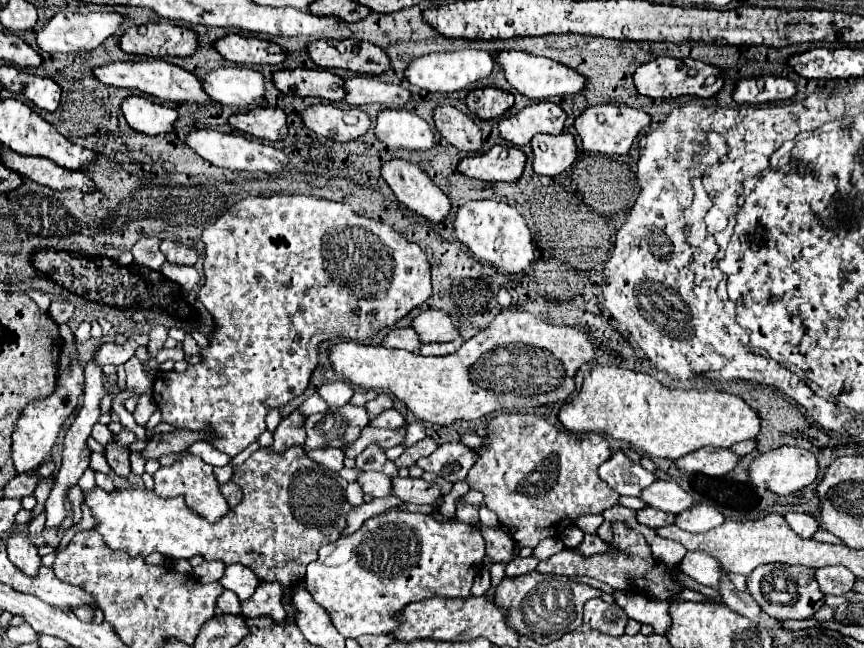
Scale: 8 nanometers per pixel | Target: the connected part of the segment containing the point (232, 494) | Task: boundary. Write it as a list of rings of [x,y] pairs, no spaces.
[[[234,482],[220,484],[220,492],[222,492],[222,496],[226,498],[226,502],[228,502],[230,508],[236,508],[236,506],[240,504],[240,500],[242,500],[242,490],[240,490]]]

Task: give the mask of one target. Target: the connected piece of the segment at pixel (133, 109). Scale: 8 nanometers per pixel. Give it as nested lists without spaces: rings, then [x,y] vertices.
[[[136,94],[128,96],[122,102],[122,112],[124,112],[126,122],[136,132],[142,132],[142,134],[148,134],[148,136],[174,132],[174,124],[178,120],[176,110],[172,110],[164,104],[152,102],[144,96],[136,96]]]

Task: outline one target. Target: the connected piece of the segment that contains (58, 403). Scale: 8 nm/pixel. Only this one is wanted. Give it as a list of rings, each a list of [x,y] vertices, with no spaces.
[[[66,342],[62,352],[66,352],[72,358],[72,370],[68,374],[64,374],[64,372],[58,374],[56,390],[52,392],[52,396],[48,396],[46,400],[40,400],[40,402],[32,402],[22,410],[22,416],[20,416],[20,420],[16,424],[16,430],[12,434],[12,440],[14,440],[12,442],[12,460],[14,460],[16,474],[32,472],[42,464],[42,460],[48,456],[50,448],[54,446],[64,420],[74,412],[74,408],[78,404],[78,398],[84,390],[84,370],[78,366],[78,356],[76,356],[74,342]]]

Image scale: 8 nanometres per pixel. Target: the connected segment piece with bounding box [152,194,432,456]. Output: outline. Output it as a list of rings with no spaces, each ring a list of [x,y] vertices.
[[[254,196],[254,198],[244,198],[230,206],[214,224],[210,224],[200,240],[204,242],[204,276],[206,282],[198,292],[198,298],[202,304],[208,308],[208,312],[214,316],[218,330],[214,332],[210,346],[200,352],[202,362],[196,366],[188,366],[186,372],[156,372],[154,386],[152,386],[152,396],[158,404],[158,410],[162,414],[162,422],[172,424],[174,428],[186,428],[186,430],[208,430],[204,434],[204,440],[218,448],[220,452],[226,452],[228,456],[240,454],[244,448],[248,448],[252,442],[258,442],[260,434],[264,432],[266,424],[266,410],[270,406],[280,408],[288,400],[300,396],[310,382],[310,374],[316,368],[318,354],[316,348],[322,340],[328,338],[352,338],[356,342],[362,342],[370,336],[374,336],[378,330],[392,328],[396,320],[406,316],[412,308],[418,308],[424,300],[430,298],[432,294],[432,284],[430,284],[430,264],[426,254],[420,250],[418,244],[408,242],[402,234],[392,230],[386,224],[374,222],[370,218],[354,214],[354,210],[349,204],[340,204],[340,202],[330,202],[330,200],[320,200],[314,196]]]

